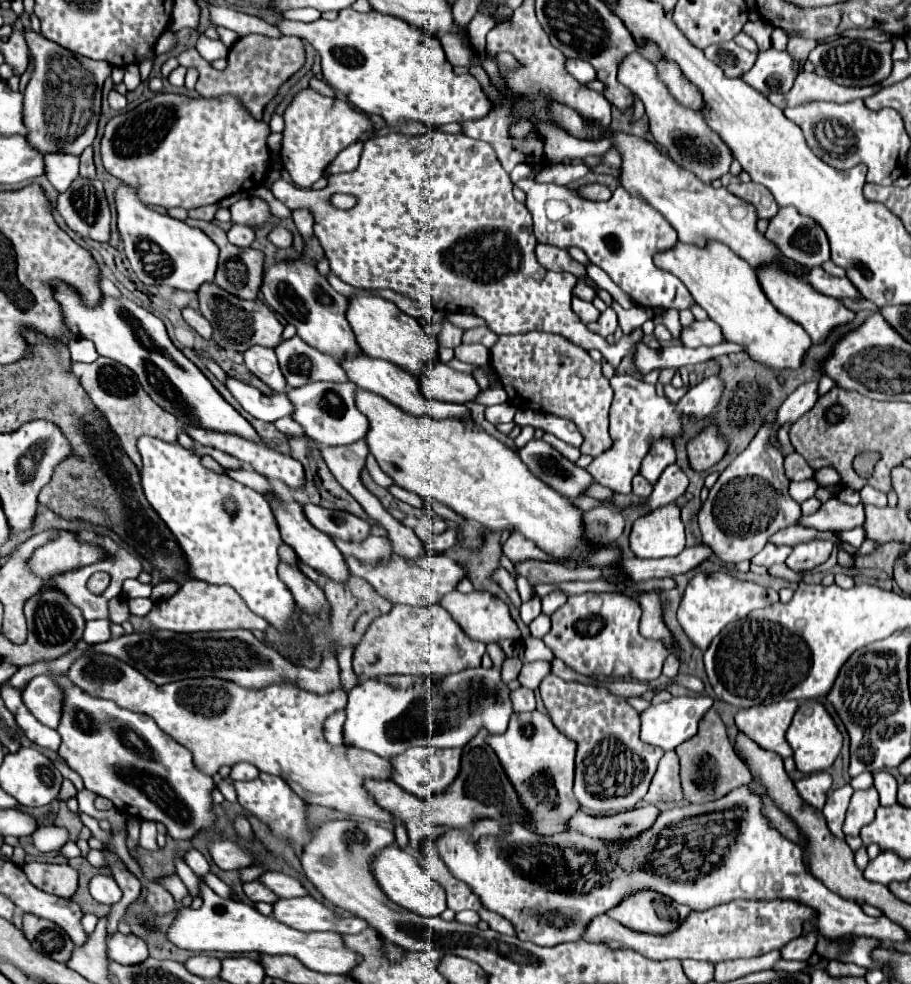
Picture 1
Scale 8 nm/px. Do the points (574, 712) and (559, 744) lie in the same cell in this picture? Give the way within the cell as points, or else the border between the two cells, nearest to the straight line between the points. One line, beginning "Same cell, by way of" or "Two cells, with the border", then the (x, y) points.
Two cells, with the border (546, 713), (563, 734), (566, 734), (577, 743), (573, 792), (580, 804), (580, 808)

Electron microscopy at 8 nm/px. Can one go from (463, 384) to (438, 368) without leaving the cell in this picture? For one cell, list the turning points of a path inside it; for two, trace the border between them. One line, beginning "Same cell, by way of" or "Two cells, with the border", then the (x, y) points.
Same cell, by way of (451, 375)

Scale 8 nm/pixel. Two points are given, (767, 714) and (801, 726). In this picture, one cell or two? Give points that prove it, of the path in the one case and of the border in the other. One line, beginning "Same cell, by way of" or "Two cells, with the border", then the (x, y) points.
Two cells, with the border (793, 757), (793, 750), (791, 750), (790, 744), (786, 739), (786, 733), (792, 724), (794, 715), (799, 707), (799, 702)

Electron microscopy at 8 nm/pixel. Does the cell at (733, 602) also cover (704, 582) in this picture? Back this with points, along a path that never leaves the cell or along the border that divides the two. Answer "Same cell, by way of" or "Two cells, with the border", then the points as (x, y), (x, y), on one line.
Same cell, by way of (714, 597)

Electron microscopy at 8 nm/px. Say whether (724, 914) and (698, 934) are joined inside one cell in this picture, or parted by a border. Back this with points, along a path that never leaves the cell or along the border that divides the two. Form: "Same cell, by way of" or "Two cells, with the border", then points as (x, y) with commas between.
Same cell, by way of (704, 929)

